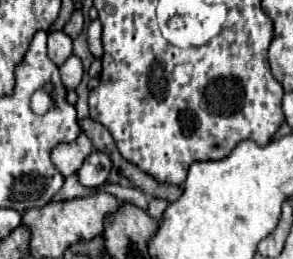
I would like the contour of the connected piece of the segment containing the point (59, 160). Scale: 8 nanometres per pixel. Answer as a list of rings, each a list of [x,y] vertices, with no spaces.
[[[81,133],[73,143],[59,143],[51,151],[51,159],[53,159],[55,167],[61,171],[61,175],[69,177],[79,171],[81,163],[91,153],[91,149],[93,149],[93,145],[91,145],[89,137],[85,133]]]

